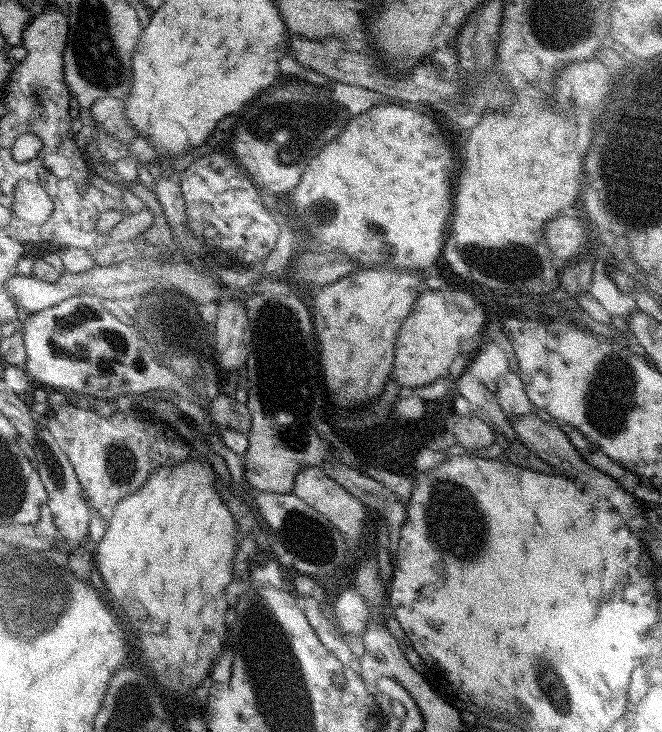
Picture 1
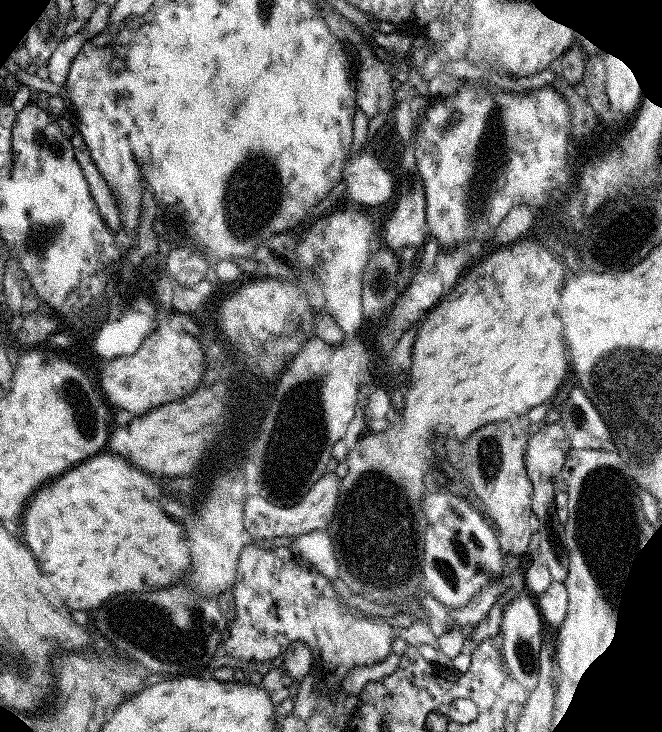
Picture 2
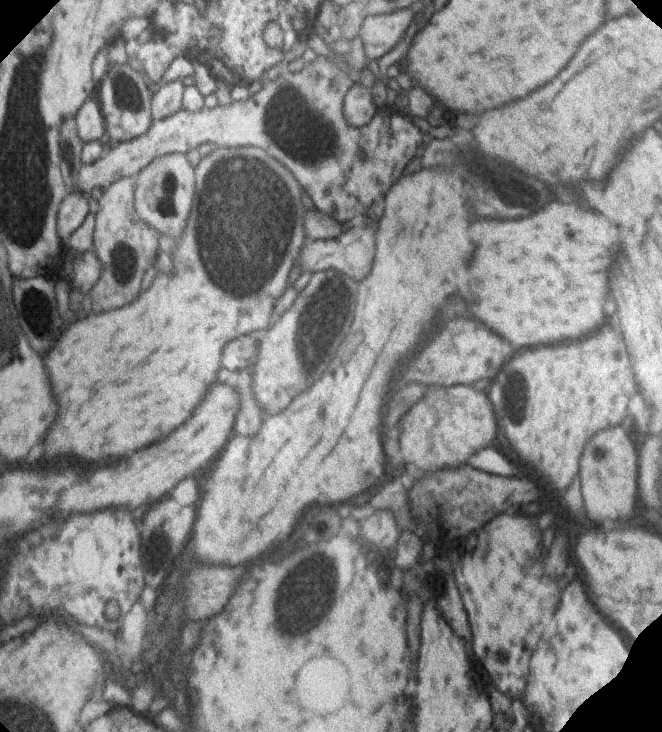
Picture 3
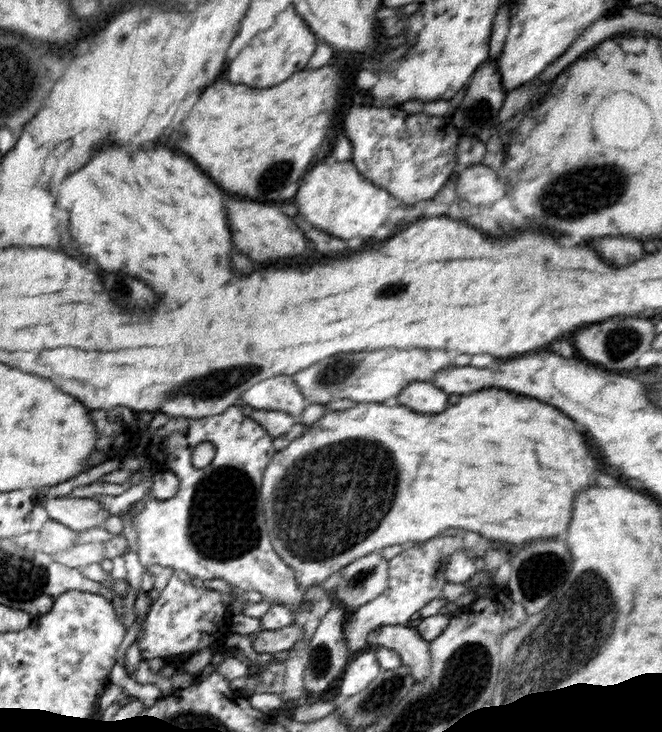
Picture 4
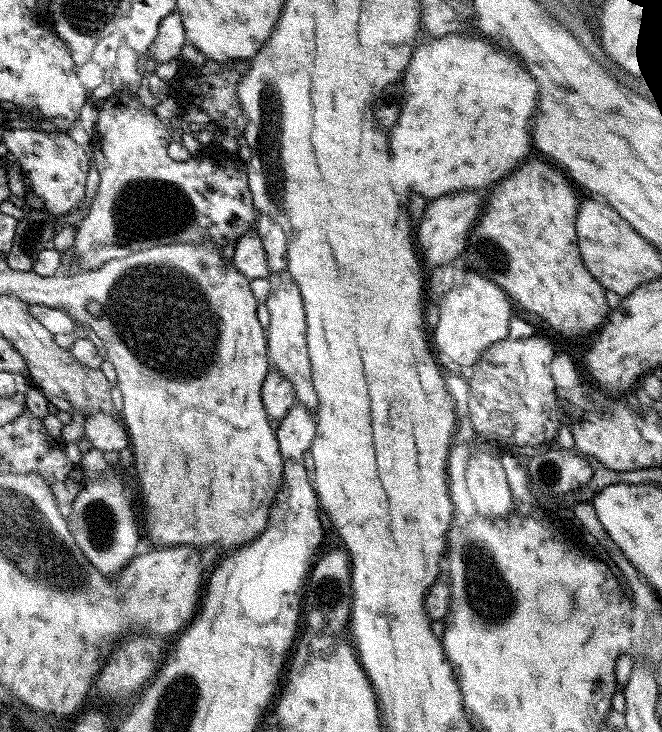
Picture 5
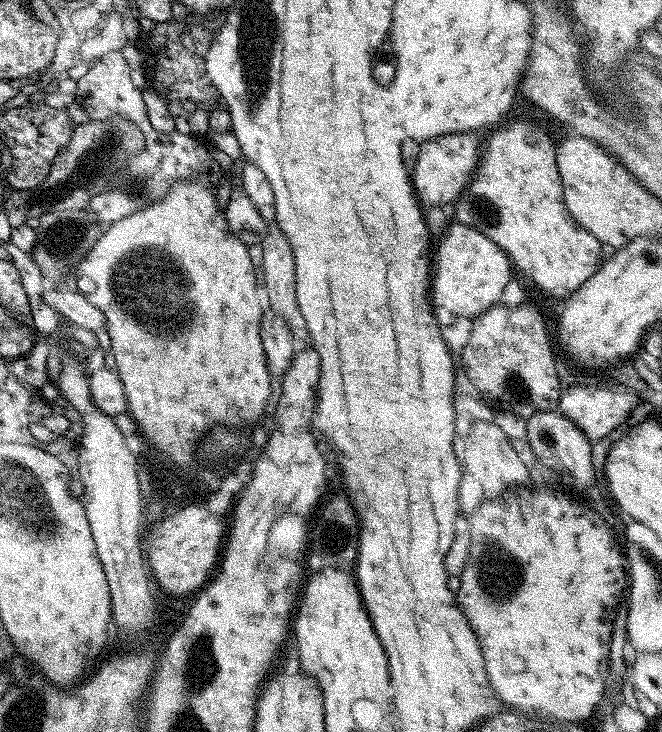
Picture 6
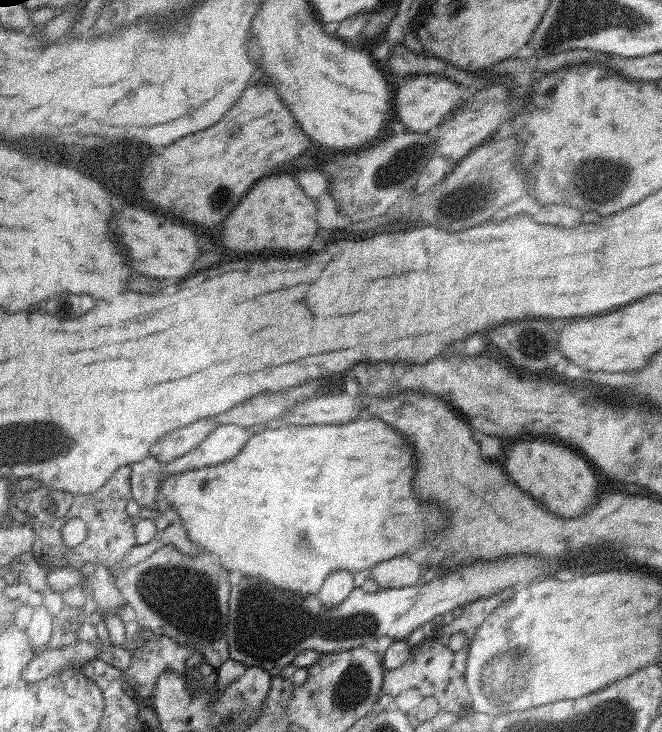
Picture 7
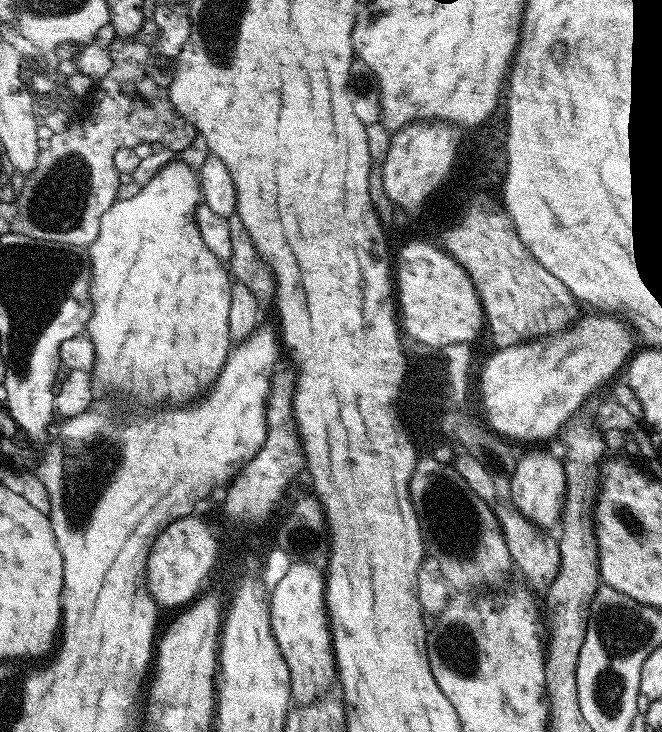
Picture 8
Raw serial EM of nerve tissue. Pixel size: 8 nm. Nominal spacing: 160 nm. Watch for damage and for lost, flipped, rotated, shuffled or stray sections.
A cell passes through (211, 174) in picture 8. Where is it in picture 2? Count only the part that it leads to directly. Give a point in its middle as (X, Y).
(264, 518)

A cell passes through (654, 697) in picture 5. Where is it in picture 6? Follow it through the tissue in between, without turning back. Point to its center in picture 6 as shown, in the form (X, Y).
(653, 676)

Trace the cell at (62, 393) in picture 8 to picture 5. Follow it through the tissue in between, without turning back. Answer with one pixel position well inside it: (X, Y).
(107, 435)

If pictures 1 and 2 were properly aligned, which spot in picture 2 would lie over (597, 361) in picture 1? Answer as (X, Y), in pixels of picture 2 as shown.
(43, 267)

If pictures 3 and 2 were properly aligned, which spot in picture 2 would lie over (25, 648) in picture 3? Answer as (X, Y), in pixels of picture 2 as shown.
(520, 79)

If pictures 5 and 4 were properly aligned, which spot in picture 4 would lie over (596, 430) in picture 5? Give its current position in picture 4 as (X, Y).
(450, 71)

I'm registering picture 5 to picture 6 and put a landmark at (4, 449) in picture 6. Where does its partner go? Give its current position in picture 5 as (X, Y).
(5, 467)

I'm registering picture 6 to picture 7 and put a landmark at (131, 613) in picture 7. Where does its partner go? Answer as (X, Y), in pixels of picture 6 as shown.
(86, 107)

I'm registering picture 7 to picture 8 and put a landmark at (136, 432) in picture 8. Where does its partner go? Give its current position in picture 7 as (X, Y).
(412, 508)

